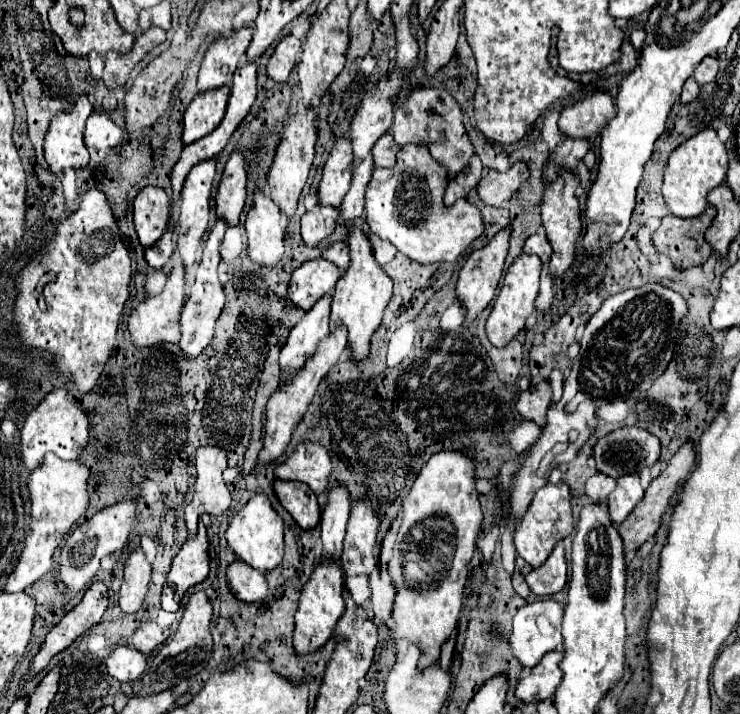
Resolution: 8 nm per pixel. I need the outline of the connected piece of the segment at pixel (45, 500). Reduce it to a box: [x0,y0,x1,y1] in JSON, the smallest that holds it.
[4,455,90,593]

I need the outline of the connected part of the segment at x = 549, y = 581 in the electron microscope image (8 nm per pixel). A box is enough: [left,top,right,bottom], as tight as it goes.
[526,543,566,597]

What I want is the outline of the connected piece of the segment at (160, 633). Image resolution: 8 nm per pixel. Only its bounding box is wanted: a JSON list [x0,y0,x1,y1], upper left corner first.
[130,621,170,655]

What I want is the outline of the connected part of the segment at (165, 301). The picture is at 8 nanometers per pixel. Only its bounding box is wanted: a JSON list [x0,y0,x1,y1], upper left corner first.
[128,263,184,349]

